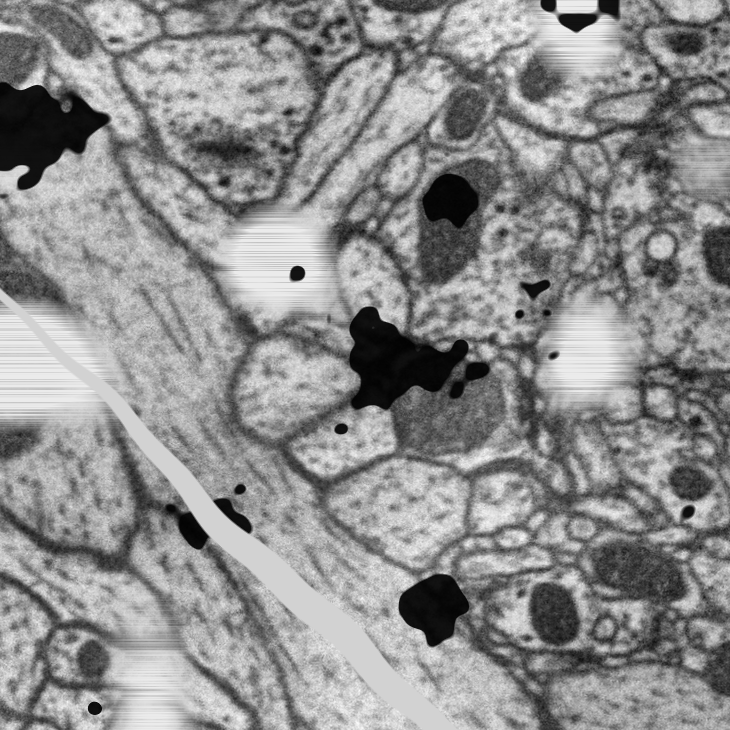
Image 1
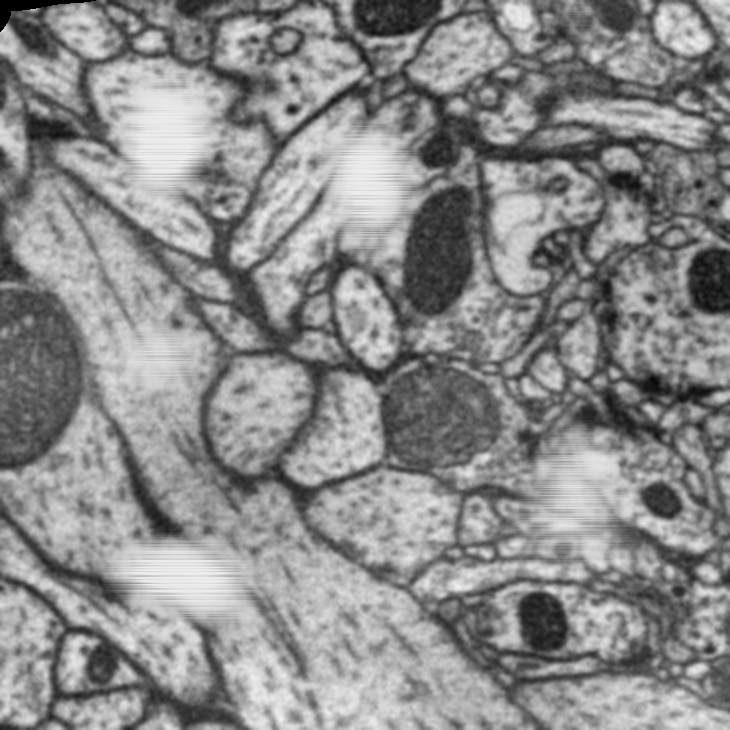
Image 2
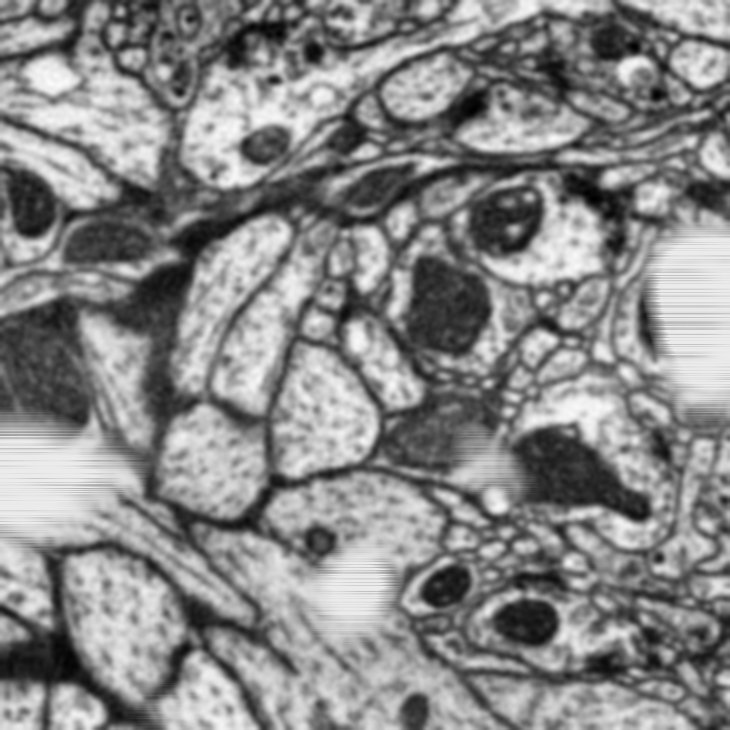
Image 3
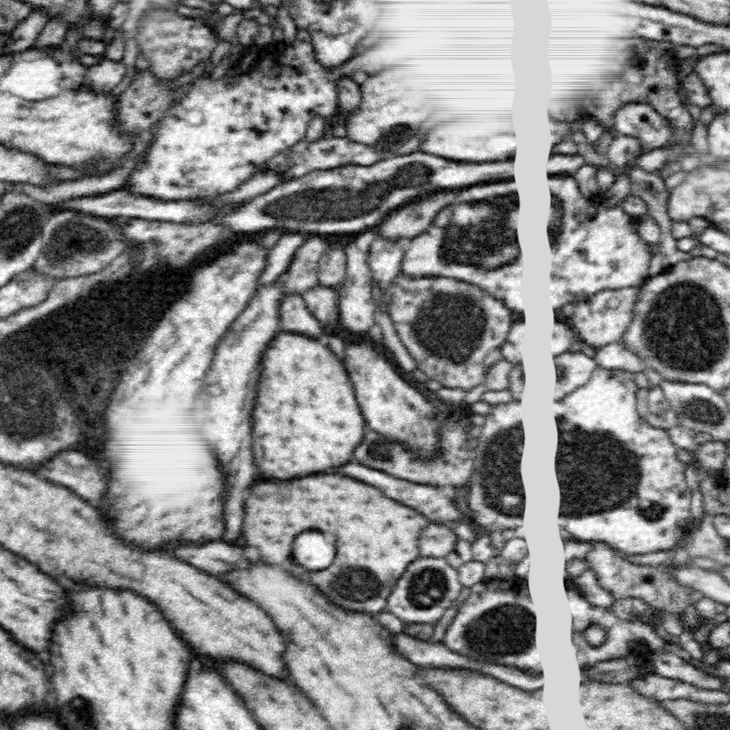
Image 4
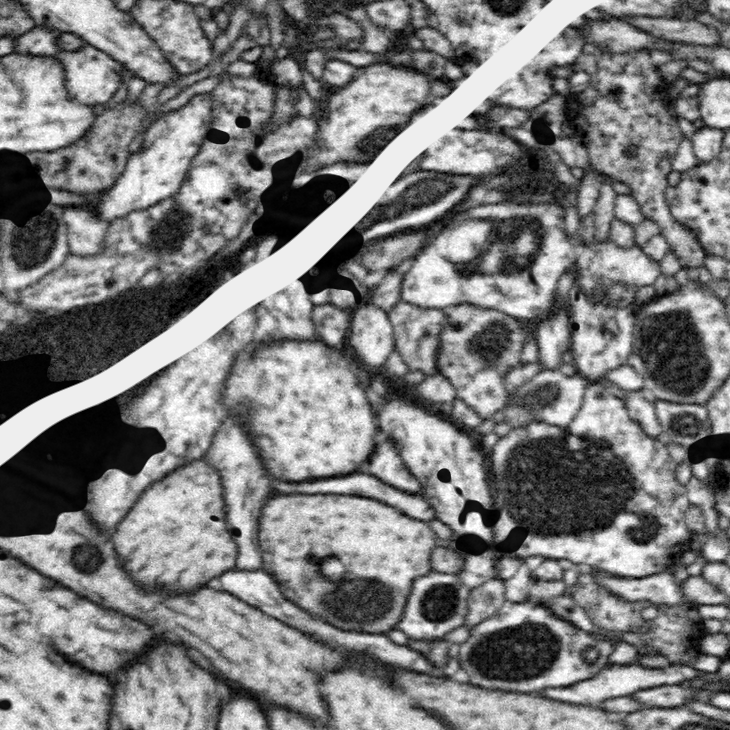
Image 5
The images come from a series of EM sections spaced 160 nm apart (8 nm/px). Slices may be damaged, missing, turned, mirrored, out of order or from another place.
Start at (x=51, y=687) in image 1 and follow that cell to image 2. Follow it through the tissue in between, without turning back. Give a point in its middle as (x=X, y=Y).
(x=95, y=721)

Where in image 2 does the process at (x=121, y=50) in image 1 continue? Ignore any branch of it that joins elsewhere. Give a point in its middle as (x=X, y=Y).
(x=83, y=26)

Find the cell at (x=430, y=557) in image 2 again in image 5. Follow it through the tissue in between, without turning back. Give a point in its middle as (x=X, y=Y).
(x=299, y=532)

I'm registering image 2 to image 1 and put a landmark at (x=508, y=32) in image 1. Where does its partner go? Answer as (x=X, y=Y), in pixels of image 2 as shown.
(x=493, y=48)

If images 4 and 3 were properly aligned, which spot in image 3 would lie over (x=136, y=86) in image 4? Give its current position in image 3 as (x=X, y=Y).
(x=146, y=85)

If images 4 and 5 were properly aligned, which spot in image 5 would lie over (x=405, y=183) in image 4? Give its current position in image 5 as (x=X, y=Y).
(x=422, y=191)

